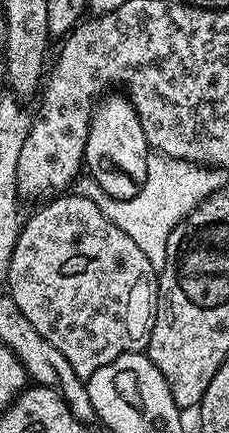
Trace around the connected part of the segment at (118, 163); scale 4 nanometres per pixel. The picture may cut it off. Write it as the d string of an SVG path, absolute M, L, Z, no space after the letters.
M114 93L95 106L88 129L84 167L89 178L95 179L106 195L114 199L136 197L146 180L151 153L150 143L144 137L144 125L140 125L140 117L129 99Z

